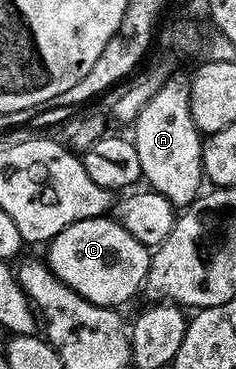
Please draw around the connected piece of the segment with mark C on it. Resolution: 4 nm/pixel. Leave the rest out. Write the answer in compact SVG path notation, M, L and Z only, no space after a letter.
M108 215L87 218L67 226L53 240L48 241L49 269L60 278L75 294L87 298L87 302L104 308L120 309L138 291L142 291L149 276L150 249L139 242L115 218Z

